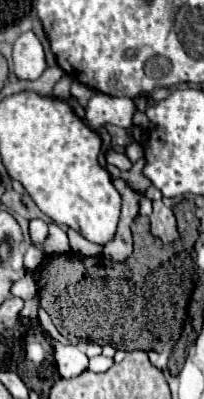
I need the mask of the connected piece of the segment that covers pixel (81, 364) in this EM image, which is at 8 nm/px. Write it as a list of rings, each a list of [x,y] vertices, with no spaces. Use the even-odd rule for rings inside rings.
[[[43,332],[43,334],[53,348],[53,356],[57,360],[57,368],[59,368],[61,378],[73,378],[73,376],[79,376],[81,372],[87,370],[89,358],[85,356],[85,352],[79,350],[79,346],[61,344],[59,340],[53,340],[47,332]]]

